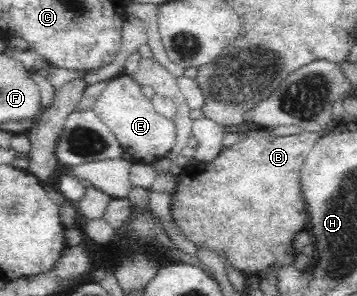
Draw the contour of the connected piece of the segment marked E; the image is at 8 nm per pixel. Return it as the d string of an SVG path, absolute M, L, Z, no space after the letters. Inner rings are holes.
M122 73L115 76L107 81L106 88L92 109L110 126L124 152L133 158L133 162L149 164L169 154L177 140L177 127L174 119L157 112L152 99L141 91L141 87L130 75Z

